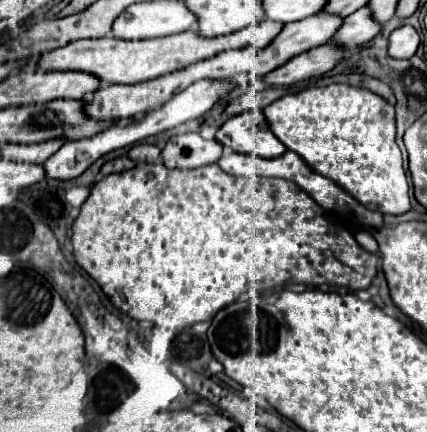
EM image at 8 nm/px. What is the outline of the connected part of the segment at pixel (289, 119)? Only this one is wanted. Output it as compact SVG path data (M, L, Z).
M331 84L285 94L265 110L271 132L317 174L333 180L369 210L403 214L411 208L409 184L395 142L395 108L371 90Z

